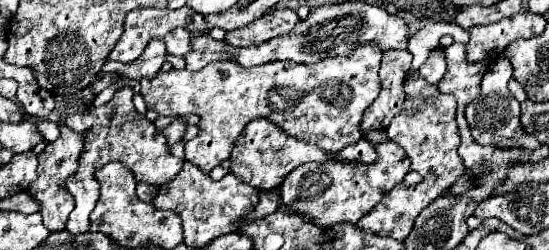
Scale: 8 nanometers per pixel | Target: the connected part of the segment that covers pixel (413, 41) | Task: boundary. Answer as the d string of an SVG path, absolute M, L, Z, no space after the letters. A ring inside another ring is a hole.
M431 23L431 25L425 25L421 31L417 31L411 39L409 39L409 53L413 55L413 65L417 65L417 69L427 61L427 53L435 47L435 43L445 35L449 33L455 41L459 43L467 43L469 41L469 33L465 29L461 29L459 25L455 23Z

